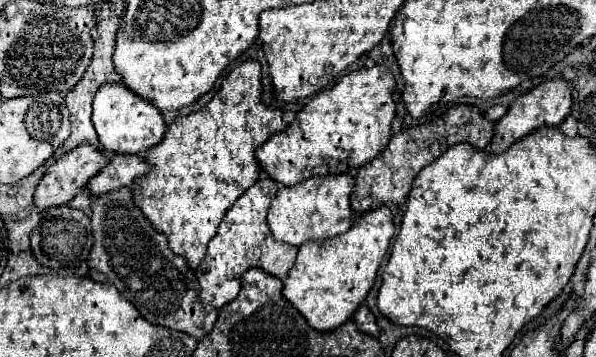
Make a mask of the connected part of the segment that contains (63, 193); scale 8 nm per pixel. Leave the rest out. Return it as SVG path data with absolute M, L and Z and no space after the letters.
M81 144L75 150L63 154L53 166L47 168L45 176L37 184L35 206L39 206L39 210L43 212L43 210L47 210L51 206L63 206L63 204L67 204L69 200L73 200L85 188L85 184L89 182L89 178L93 178L95 174L99 174L99 170L103 166L107 166L107 162L109 162L109 158L101 150L97 150L97 148L89 146L89 144Z

